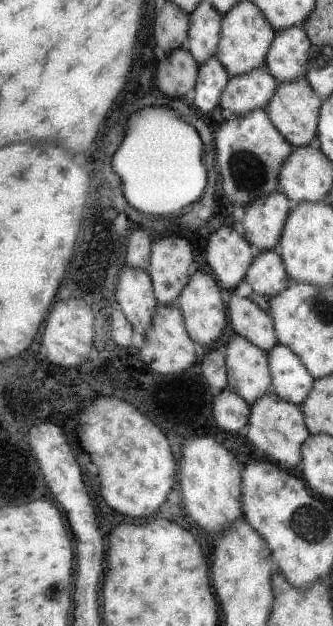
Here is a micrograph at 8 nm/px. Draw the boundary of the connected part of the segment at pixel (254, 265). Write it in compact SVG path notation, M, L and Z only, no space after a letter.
M274 249L266 252L256 251L244 280L256 296L262 296L266 301L282 292L288 284L282 260Z

